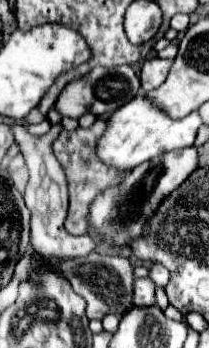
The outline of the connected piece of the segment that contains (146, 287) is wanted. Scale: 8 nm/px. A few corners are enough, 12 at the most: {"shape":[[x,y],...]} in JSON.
{"shape":[[136,278],[134,306],[156,304],[154,282]]}

